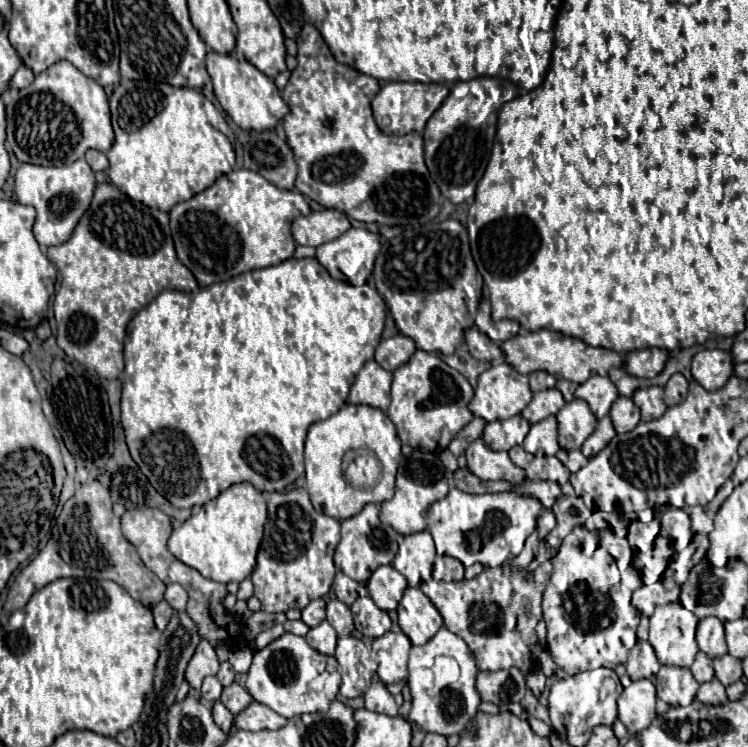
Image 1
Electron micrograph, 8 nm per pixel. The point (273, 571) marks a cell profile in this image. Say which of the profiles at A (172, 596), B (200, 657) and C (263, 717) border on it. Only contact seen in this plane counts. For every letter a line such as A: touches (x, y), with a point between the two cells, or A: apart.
A: apart
B: apart
C: apart

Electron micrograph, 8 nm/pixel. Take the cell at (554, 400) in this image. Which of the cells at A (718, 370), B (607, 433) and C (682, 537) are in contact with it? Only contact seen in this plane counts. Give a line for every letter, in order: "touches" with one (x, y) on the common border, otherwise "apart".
A: apart
B: apart
C: apart

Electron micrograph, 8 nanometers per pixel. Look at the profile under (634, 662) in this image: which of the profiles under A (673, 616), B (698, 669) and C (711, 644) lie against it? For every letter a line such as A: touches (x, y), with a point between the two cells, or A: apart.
A: touches (654, 652)
B: apart
C: apart

